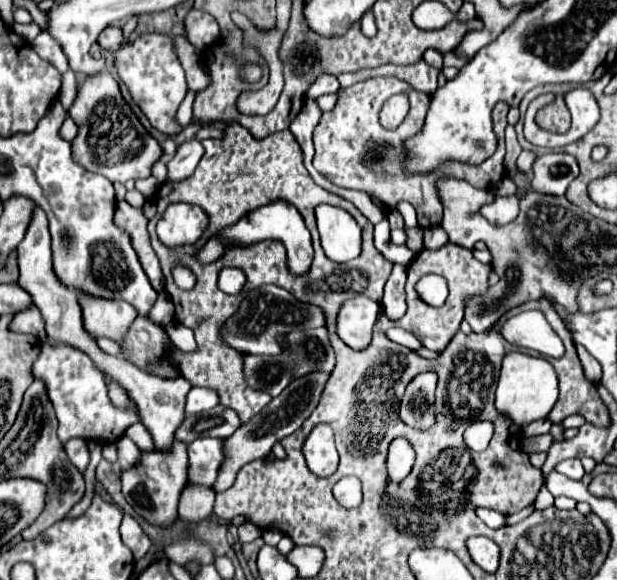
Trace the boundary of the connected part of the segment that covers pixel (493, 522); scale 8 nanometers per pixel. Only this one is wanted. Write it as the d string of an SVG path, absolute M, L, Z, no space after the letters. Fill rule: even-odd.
M478 508L478 516L490 526L490 528L502 528L506 526L506 516L488 508Z

